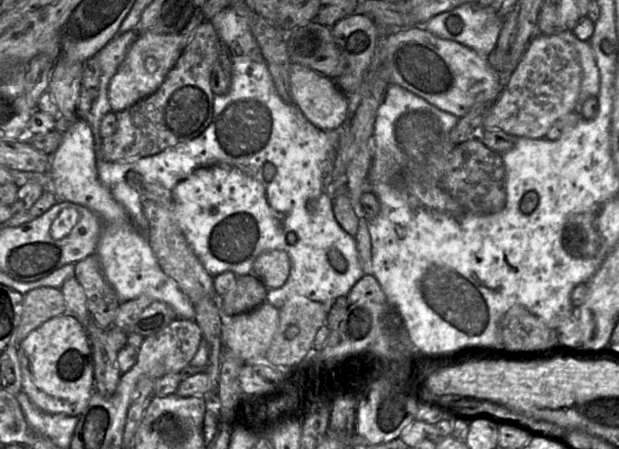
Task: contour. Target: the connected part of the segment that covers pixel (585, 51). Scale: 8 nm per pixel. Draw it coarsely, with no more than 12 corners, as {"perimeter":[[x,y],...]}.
{"perimeter":[[572,30],[558,33],[579,54],[582,80],[578,96],[581,109],[598,97],[600,77],[593,49]]}

